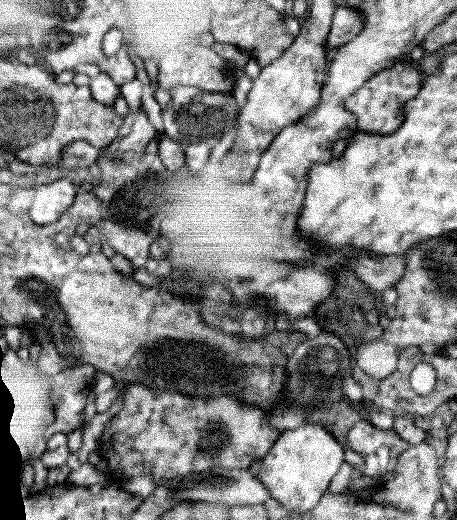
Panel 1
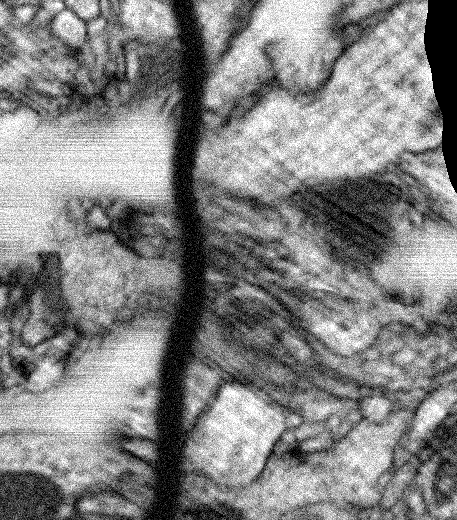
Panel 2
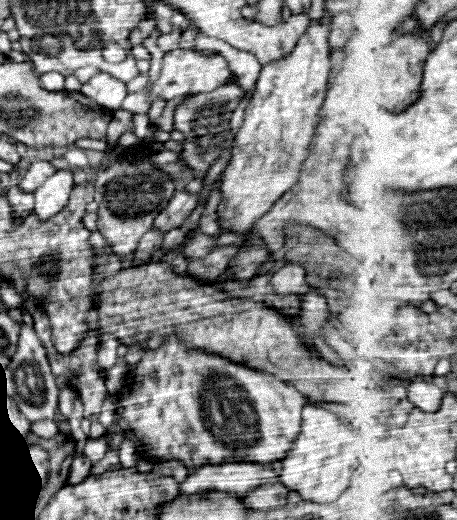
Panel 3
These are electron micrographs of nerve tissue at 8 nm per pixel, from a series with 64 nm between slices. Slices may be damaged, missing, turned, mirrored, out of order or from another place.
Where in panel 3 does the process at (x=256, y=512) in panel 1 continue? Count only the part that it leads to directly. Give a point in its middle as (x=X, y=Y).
(x=273, y=495)

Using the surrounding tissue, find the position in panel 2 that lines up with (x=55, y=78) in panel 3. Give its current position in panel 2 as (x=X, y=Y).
(x=24, y=13)

